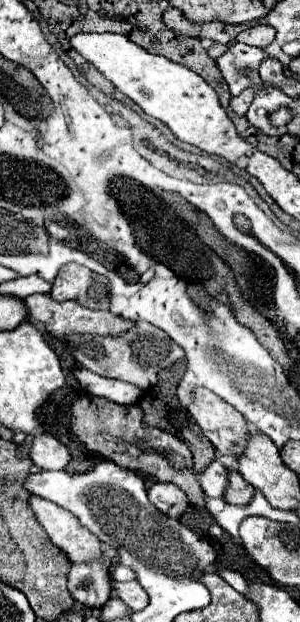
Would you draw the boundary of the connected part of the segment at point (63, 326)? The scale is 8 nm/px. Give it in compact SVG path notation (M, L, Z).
M33 294L29 298L25 298L25 306L29 308L29 314L41 322L45 322L47 330L53 336L63 336L63 334L121 334L125 330L129 330L133 326L131 320L125 320L121 316L113 316L111 312L103 312L103 310L89 310L85 306L81 306L75 300L65 300L65 302L57 302L53 300L49 294Z

